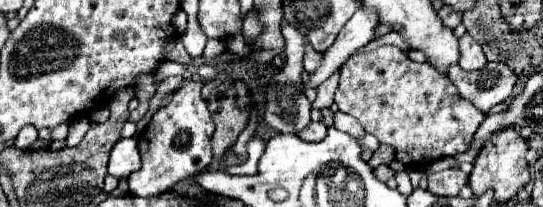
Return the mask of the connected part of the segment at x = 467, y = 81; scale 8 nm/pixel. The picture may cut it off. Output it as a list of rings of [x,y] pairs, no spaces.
[[[488,62],[478,72],[464,72],[456,64],[448,70],[448,78],[458,86],[460,96],[482,112],[508,100],[516,84],[516,74],[502,62]]]

